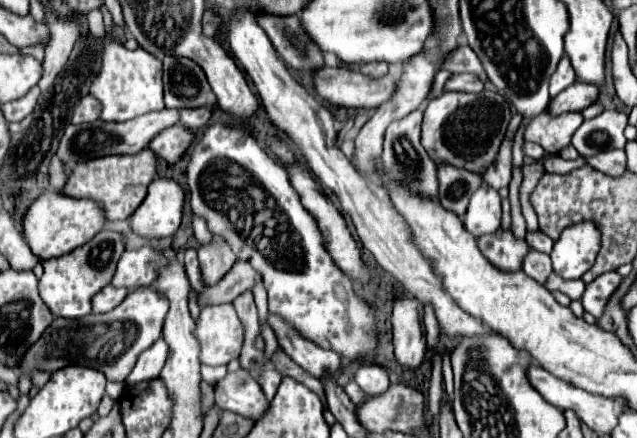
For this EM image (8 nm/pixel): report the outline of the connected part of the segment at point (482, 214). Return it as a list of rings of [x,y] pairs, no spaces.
[[[482,182],[482,186],[470,198],[470,206],[464,216],[464,226],[474,238],[480,238],[484,234],[498,232],[500,218],[500,196],[494,188]]]

